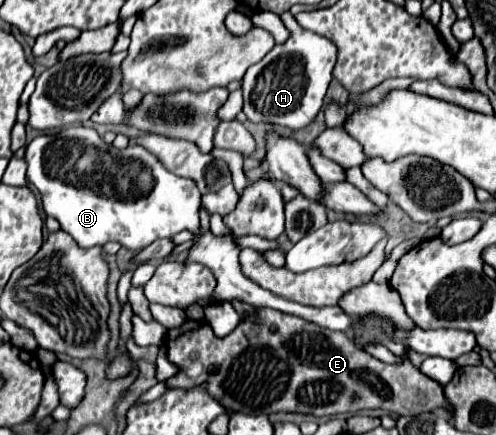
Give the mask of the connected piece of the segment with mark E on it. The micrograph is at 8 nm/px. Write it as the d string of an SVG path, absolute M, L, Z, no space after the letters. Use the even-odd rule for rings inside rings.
M261 308L257 312L257 320L241 320L239 326L225 338L217 338L211 330L211 326L207 322L201 322L201 320L185 320L179 328L173 328L169 330L169 336L167 336L167 354L169 354L169 360L179 368L179 372L175 376L171 376L167 380L167 386L169 388L183 388L183 390L191 390L195 386L201 386L201 384L207 384L207 392L211 398L215 398L221 406L225 408L231 408L231 410L237 410L237 412L245 412L245 414L253 414L253 412L265 412L265 414L271 414L271 412L305 412L305 414L313 414L313 416L335 416L335 414L343 414L343 412L357 412L357 410L363 410L363 408L381 408L385 412L397 412L401 416L417 416L421 412L431 412L431 410L437 410L437 408L445 408L449 410L449 404L445 404L445 396L443 396L443 388L441 384L437 384L435 380L427 378L423 372L419 372L419 368L415 368L411 364L411 360L405 356L401 356L401 362L399 364L385 364L377 358L373 358L371 354L367 354L365 350L357 348L353 344L351 338L347 338L347 334L343 332L329 332L325 328L317 328L315 324L309 324L307 320L301 320L297 316L285 316L283 312L273 312L269 308ZM191 362L201 362L205 366L205 372L197 378L197 380L191 380L185 376L185 370L189 368Z

